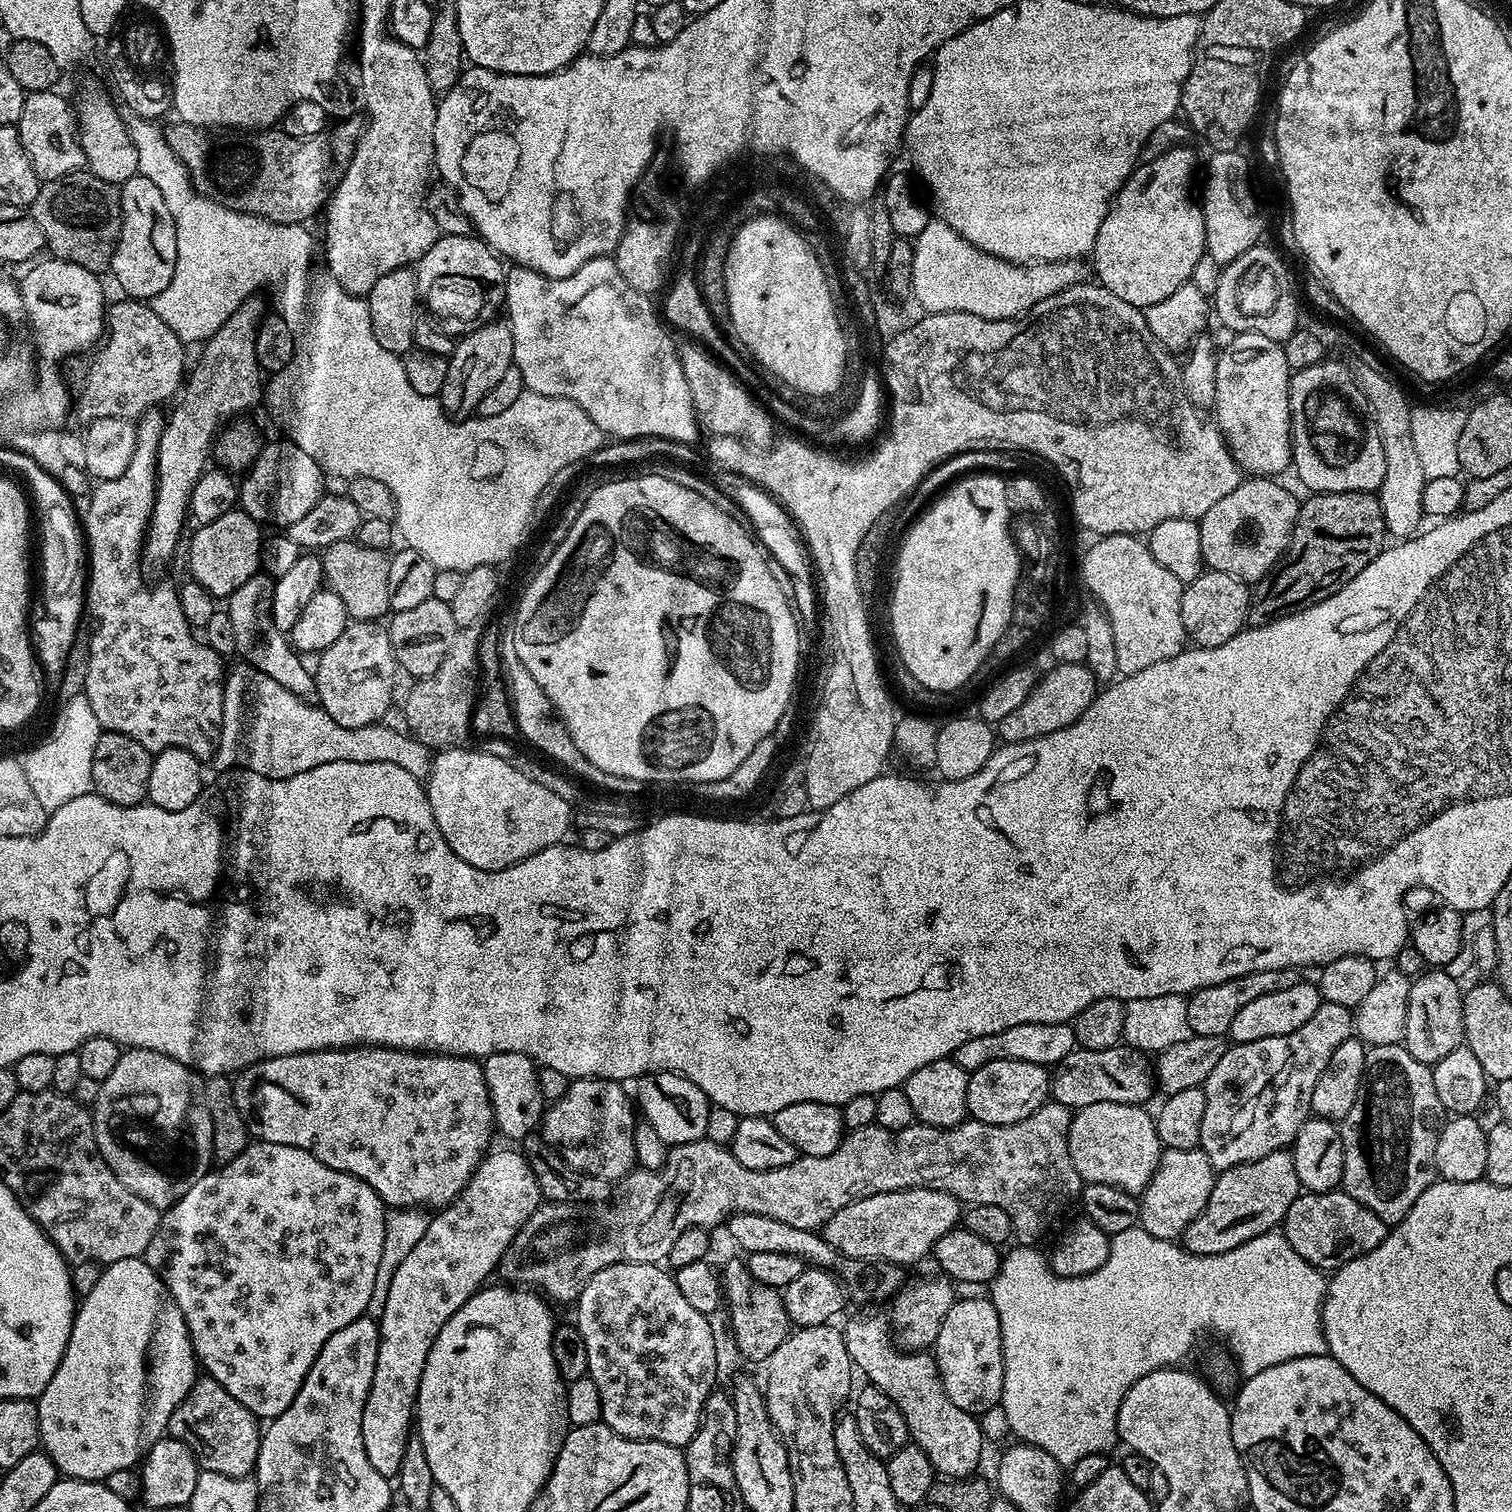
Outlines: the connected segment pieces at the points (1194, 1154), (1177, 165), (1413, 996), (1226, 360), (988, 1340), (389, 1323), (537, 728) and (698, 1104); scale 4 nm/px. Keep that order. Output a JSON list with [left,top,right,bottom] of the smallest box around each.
[[1138,1148,1217,1241],[1090,146,1206,309],[1405,970,1464,1066],[1214,332,1292,478],[934,1296,1004,1414],[362,1148,541,1478],[498,648,624,794],[634,1072,710,1146]]

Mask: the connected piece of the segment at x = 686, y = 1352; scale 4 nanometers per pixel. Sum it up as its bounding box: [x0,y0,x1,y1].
[574,1264,717,1449]

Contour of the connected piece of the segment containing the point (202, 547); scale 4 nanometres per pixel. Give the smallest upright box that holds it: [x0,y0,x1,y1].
[188,510,261,598]

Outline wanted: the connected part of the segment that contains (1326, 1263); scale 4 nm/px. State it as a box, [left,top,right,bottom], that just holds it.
[1282,1190,1389,1270]

